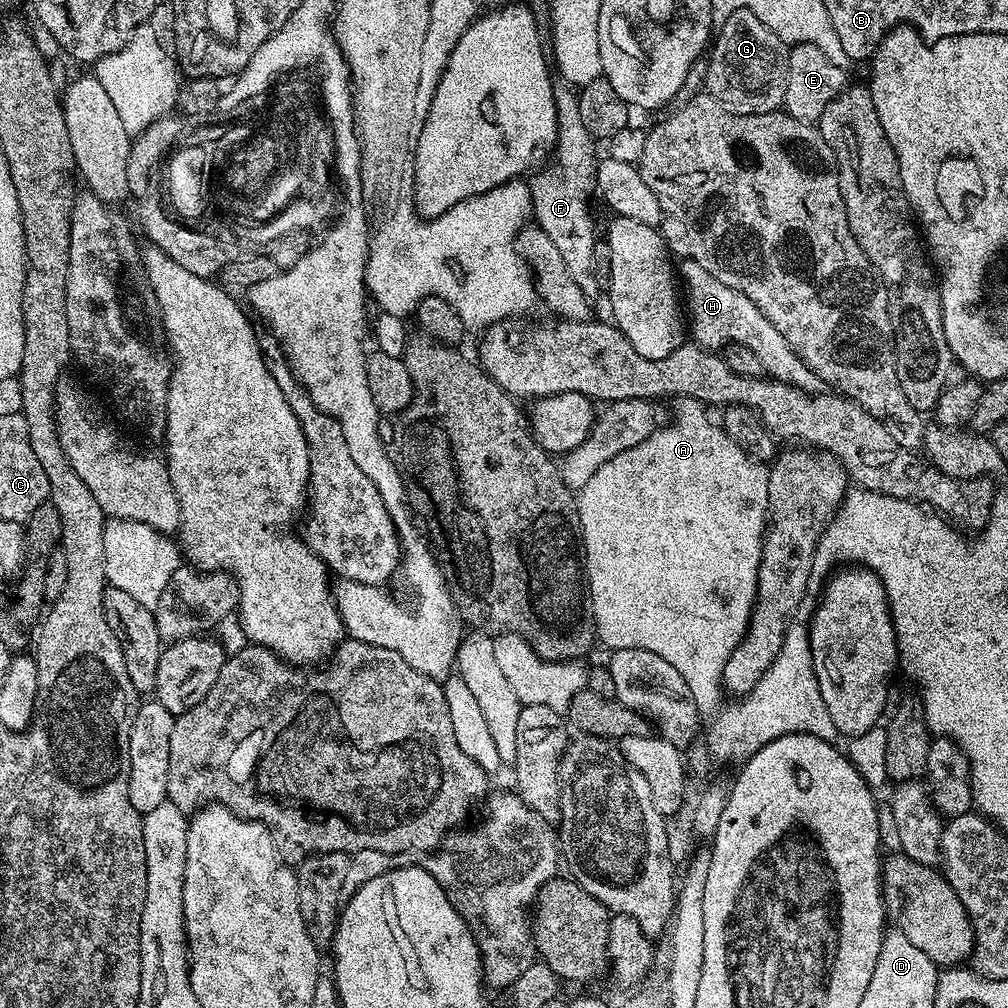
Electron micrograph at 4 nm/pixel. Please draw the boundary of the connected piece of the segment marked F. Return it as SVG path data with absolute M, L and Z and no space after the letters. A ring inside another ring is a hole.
M561 87L556 94L556 146L554 157L556 165L541 176L533 175L530 180L532 189L532 216L535 227L540 228L558 246L558 254L562 254L562 262L566 262L566 270L574 282L590 298L602 288L593 269L594 246L598 243L596 224L588 213L588 191L594 188L593 177L596 175L598 156L592 153L594 138L590 130L582 122L582 114L578 110L579 95L571 87Z

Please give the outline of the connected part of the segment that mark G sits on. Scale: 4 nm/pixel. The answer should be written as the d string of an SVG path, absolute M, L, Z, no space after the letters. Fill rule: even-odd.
M734 10L730 18L719 25L706 56L708 69L704 75L704 88L707 95L713 96L734 114L749 116L777 111L786 94L789 51L789 45L757 16L750 14L750 10Z

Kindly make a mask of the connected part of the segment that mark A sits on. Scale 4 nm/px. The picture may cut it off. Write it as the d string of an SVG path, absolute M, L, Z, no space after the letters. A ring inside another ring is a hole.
M689 396L679 397L672 408L672 425L661 427L646 442L638 442L638 446L630 446L630 450L622 450L606 466L598 466L594 478L586 482L578 490L576 512L580 515L579 539L582 541L582 563L586 573L586 592L590 597L592 619L596 621L596 635L599 643L605 644L608 650L618 648L637 648L650 650L650 654L658 654L665 662L670 662L682 678L686 678L686 686L690 686L690 694L701 713L708 714L720 704L720 692L724 683L724 667L734 654L734 650L744 640L748 632L748 623L752 610L756 607L756 587L758 586L758 566L762 558L764 533L768 526L768 469L767 463L748 455L744 446L724 432L716 420L708 417L709 409L701 400Z

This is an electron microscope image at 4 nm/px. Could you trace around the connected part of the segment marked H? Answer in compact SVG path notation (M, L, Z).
M693 260L679 261L678 276L682 281L683 291L684 288L688 291L686 320L690 325L690 336L699 347L720 350L725 344L741 344L746 346L746 350L754 350L758 362L762 362L765 373L771 379L780 380L783 384L789 384L809 394L819 393L823 389L824 385L817 375L802 362L802 358L798 358L786 338L782 338L782 334L774 330L770 318L766 318L766 314L762 314L762 310L758 310L758 306L754 306L754 302L750 302L746 294L726 286L726 282L718 282L718 278L710 274L710 270L698 266L698 262Z

